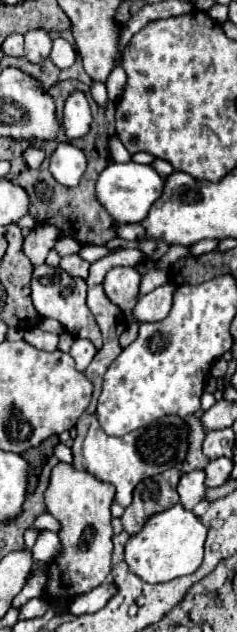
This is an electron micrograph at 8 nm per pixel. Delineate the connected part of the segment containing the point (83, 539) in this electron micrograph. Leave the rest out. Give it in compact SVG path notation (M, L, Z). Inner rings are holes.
M58 463L50 473L50 483L44 493L46 509L54 515L62 529L58 531L60 537L60 551L48 563L48 583L46 583L46 597L54 601L70 603L82 593L88 593L100 587L106 577L110 575L110 559L112 559L112 525L110 525L110 505L114 501L114 487L96 479L88 471L78 471L70 463Z

